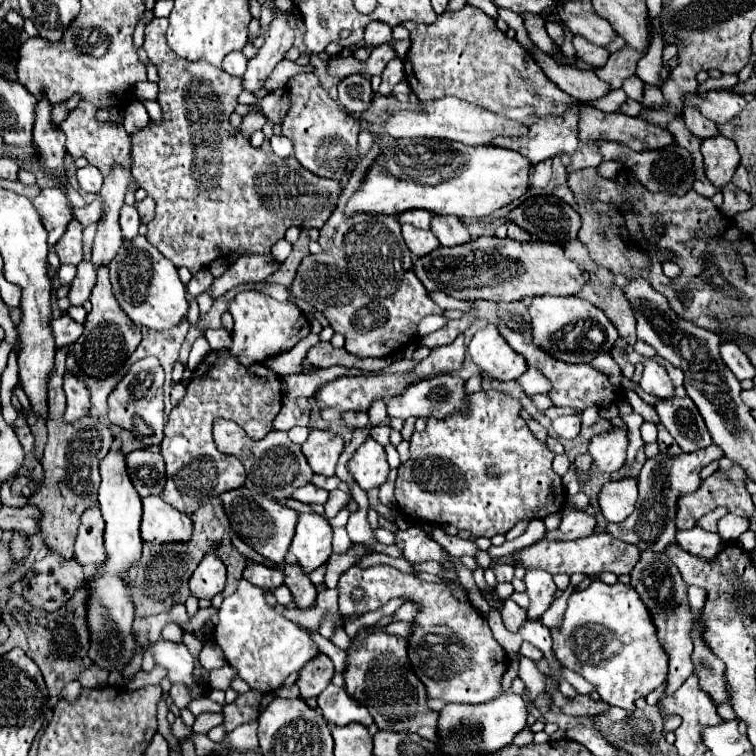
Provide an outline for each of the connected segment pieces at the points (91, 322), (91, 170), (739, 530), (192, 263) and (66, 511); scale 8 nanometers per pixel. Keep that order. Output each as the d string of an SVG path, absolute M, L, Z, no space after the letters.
M106 265L98 267L98 281L96 281L96 287L92 289L90 303L92 303L92 311L86 317L84 335L74 343L72 353L74 353L80 369L86 375L110 377L122 367L122 363L128 359L128 355L136 351L136 347L138 347L138 343L142 339L142 333L140 333L140 327L136 327L128 319L128 315L122 311L122 307L118 305L116 297L112 295L112 287L110 287L108 267Z
M88 165L84 169L78 169L76 177L78 177L80 187L84 191L88 191L88 193L98 193L100 187L102 187L102 173L96 167L92 167L92 165Z
M727 513L718 522L717 533L722 537L723 541L735 542L748 529L748 525L750 525L750 519Z
M154 19L144 31L144 51L160 75L156 101L162 107L162 123L150 121L142 131L130 135L132 177L156 199L156 217L148 223L146 239L176 267L186 267L190 273L196 273L220 259L220 255L230 255L232 251L266 255L292 223L322 229L336 209L336 201L342 193L340 181L310 173L292 155L280 159L274 153L264 153L262 149L252 147L250 139L228 121L238 105L236 99L244 89L242 77L232 77L206 61L178 57L166 43L166 27L168 19Z
M68 347L60 349L56 353L56 365L52 379L48 383L48 405L50 405L50 419L48 419L48 443L44 449L44 485L40 491L30 499L36 507L42 509L42 523L40 523L40 533L44 541L48 543L50 549L60 551L64 557L74 557L74 539L80 523L82 511L88 507L94 507L96 501L96 491L100 485L100 471L98 463L100 459L108 453L108 449L114 443L114 435L106 425L100 425L98 419L92 415L86 415L78 421L64 421L64 409L66 409L66 397L62 391L62 377L64 377L64 359Z

